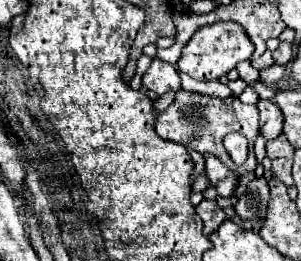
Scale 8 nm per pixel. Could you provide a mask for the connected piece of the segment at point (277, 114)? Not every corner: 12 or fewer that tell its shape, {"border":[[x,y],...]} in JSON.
{"border":[[258,101],[260,135],[270,141],[282,133],[282,111]]}

